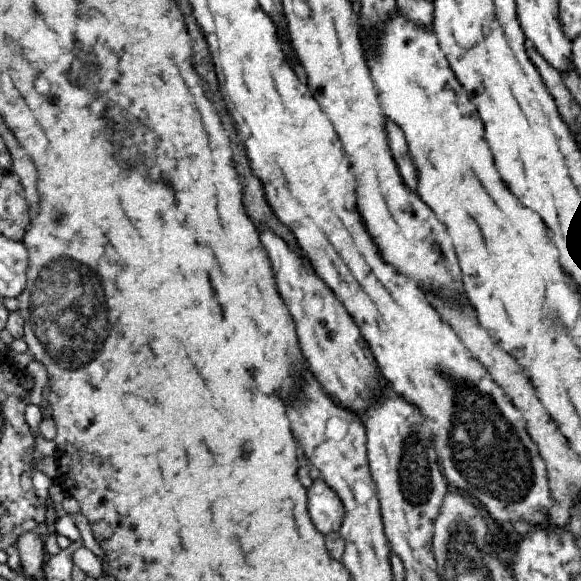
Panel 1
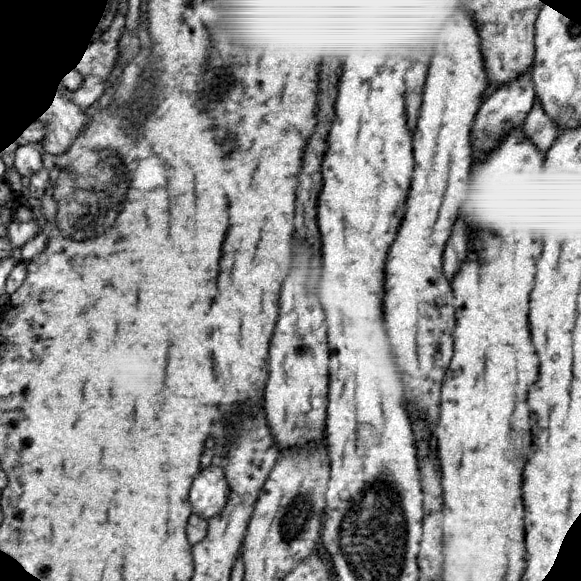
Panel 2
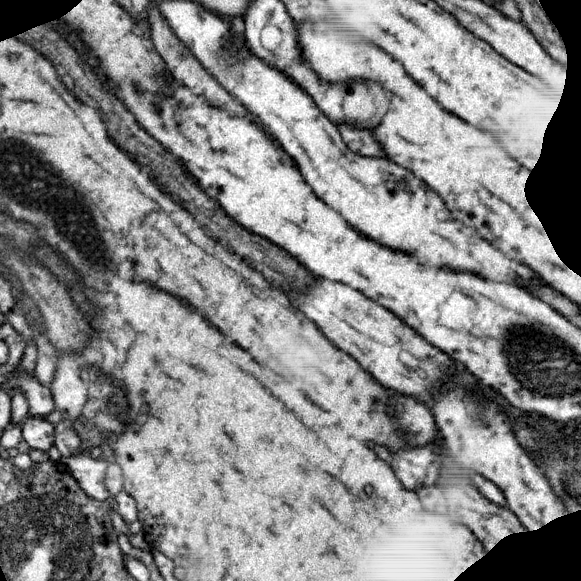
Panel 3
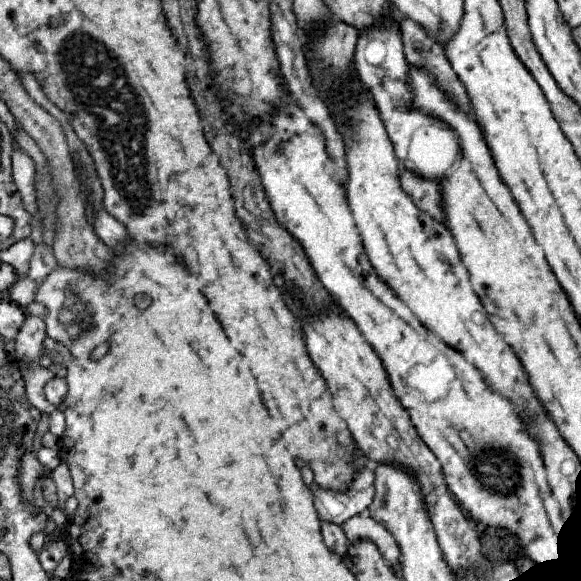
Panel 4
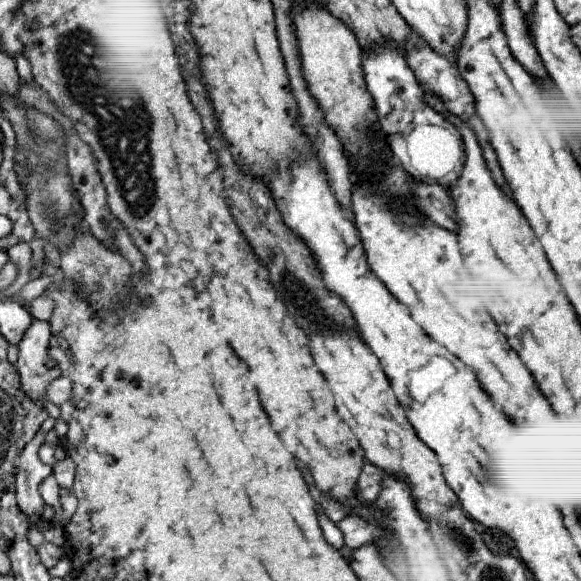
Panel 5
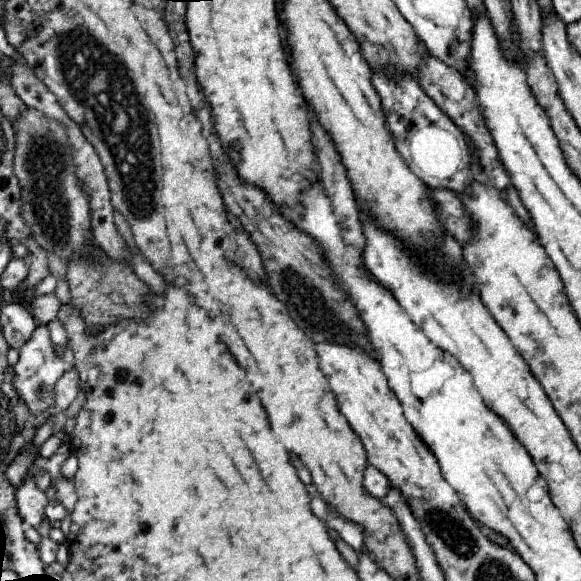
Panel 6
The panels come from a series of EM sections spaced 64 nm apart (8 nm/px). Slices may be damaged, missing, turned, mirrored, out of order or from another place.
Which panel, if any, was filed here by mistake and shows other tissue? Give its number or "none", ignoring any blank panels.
none

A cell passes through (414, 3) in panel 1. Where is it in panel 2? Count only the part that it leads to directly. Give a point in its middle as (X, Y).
(538, 131)

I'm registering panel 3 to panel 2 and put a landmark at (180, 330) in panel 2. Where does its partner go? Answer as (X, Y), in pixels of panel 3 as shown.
(261, 404)

